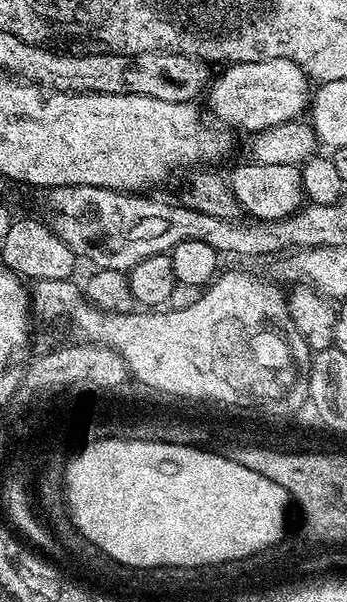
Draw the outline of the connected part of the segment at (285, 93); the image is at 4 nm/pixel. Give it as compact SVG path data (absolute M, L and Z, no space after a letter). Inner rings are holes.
M260 58L236 61L228 65L223 75L210 83L207 102L223 122L231 126L244 126L248 132L258 132L267 127L294 121L301 116L309 102L311 86L306 71L298 62L288 58Z

